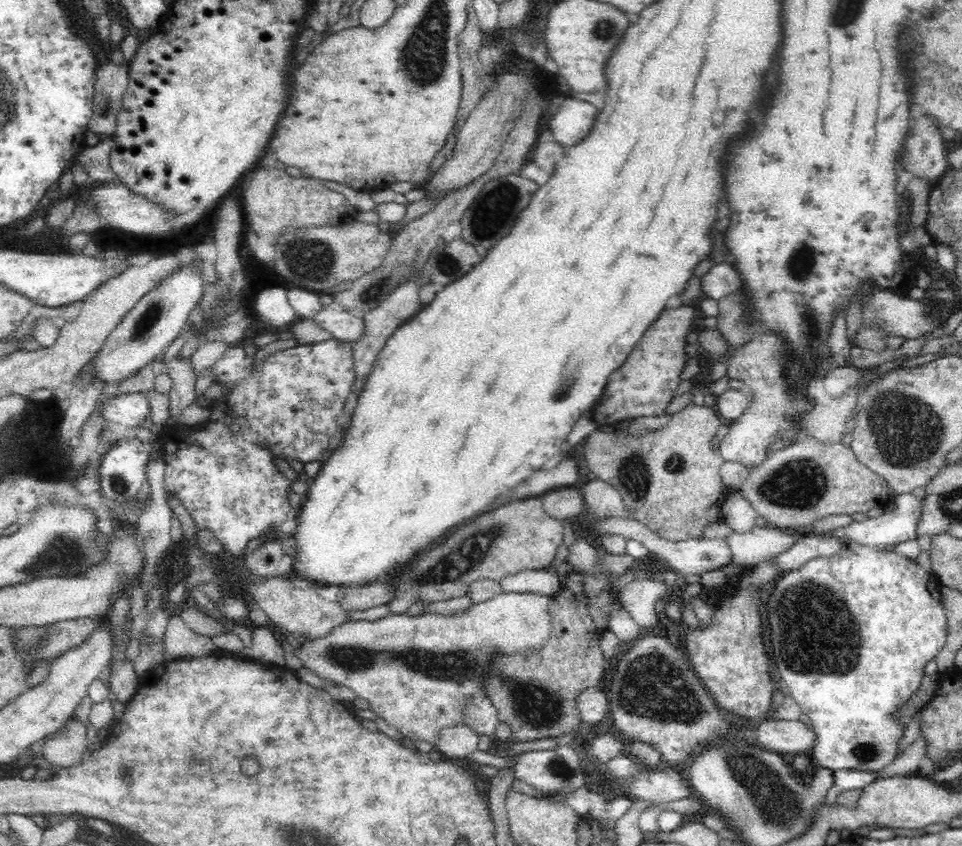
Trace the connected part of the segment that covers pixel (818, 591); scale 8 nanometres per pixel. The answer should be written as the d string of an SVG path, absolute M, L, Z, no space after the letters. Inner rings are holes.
M860 541L858 544L844 546L842 552L834 558L809 560L800 570L783 574L777 579L774 588L771 589L772 594L766 601L766 624L769 624L770 648L773 652L774 664L777 665L778 678L787 686L789 695L816 729L817 742L813 746L811 766L815 765L817 769L830 769L832 772L834 769L850 769L876 774L894 760L898 742L904 734L904 722L902 718L896 718L896 708L900 708L904 700L908 700L910 695L918 689L925 675L924 667L935 658L946 642L946 609L943 607L938 589L939 585L931 580L931 576L922 570L919 564L900 558L890 550L880 550L880 545L868 545Z

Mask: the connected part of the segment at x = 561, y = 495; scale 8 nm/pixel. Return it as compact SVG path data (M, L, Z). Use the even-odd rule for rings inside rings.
M556 488L542 495L540 499L548 516L556 520L573 520L579 514L588 514L582 495L575 488Z

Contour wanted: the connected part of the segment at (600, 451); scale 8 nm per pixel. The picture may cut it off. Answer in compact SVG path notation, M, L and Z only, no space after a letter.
M691 404L671 414L667 423L662 430L644 434L640 438L608 433L612 444L605 446L600 446L600 434L590 434L586 448L583 448L584 466L588 467L590 474L596 474L597 479L613 486L621 494L625 510L630 511L634 519L642 522L647 530L654 532L659 538L671 543L688 538L703 538L701 532L705 526L722 522L721 506L729 494L719 475L720 465L724 462L720 447L715 451L710 447L710 442L713 442L724 422L714 407Z

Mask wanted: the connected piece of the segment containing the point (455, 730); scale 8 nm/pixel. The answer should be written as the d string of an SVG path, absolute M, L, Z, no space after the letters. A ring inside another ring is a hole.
M446 726L438 732L434 753L452 758L464 758L478 750L479 734L470 726Z

